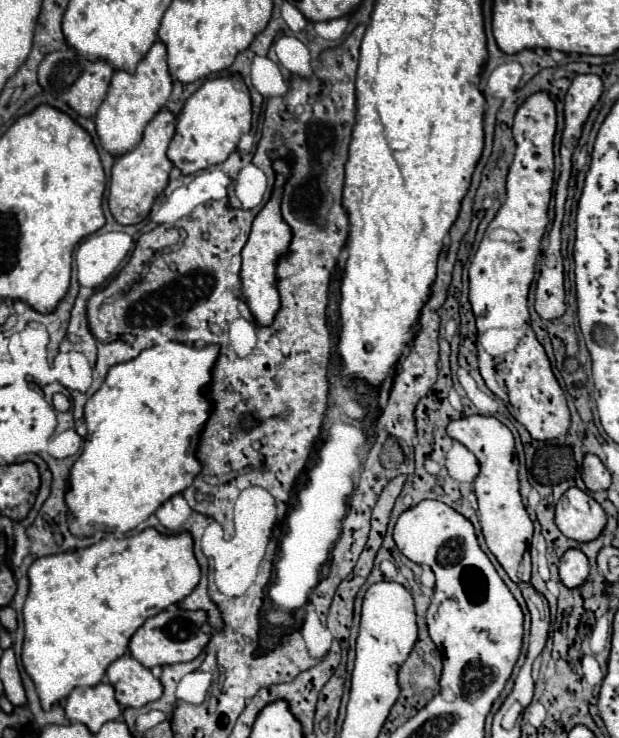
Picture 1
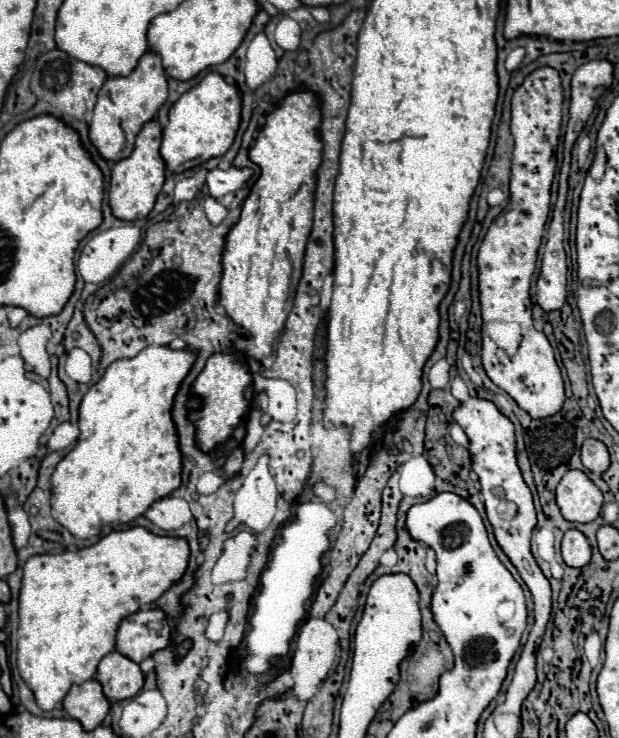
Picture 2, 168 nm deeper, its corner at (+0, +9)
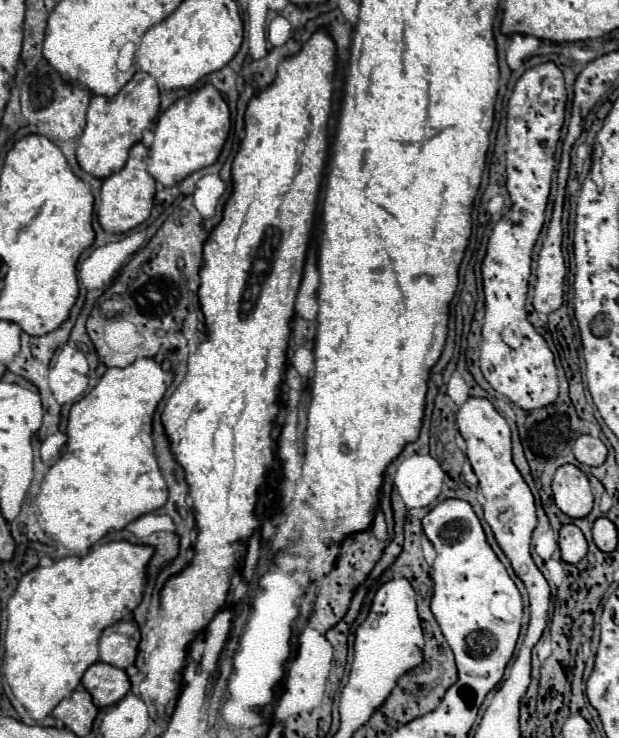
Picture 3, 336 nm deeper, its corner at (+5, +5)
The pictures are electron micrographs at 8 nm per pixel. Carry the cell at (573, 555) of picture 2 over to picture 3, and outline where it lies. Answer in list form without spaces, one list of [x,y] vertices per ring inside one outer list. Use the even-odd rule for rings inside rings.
[[[573,523],[563,525],[559,531],[559,547],[565,563],[579,563],[587,555],[587,541],[579,527]]]

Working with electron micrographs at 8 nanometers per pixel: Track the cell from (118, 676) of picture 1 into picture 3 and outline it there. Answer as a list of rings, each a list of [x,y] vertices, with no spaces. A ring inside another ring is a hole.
[[[101,661],[93,663],[85,671],[81,683],[91,693],[93,701],[95,701],[95,705],[99,709],[115,705],[131,689],[129,677],[127,677],[127,673],[123,669],[107,665],[107,663],[101,663]]]

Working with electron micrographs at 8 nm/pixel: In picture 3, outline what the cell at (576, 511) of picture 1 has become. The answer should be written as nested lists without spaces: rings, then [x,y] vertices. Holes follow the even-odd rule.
[[[571,463],[561,465],[553,477],[551,489],[557,507],[565,515],[577,519],[577,517],[587,517],[591,513],[593,507],[591,483],[579,467]]]

